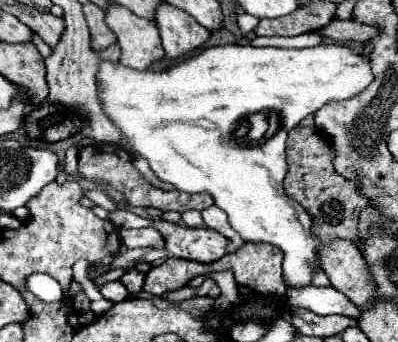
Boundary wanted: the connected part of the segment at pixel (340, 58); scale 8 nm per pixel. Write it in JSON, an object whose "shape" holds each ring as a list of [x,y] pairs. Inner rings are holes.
{"shape":[[[329,43],[329,45],[319,45],[313,49],[279,49],[279,47],[253,47],[253,45],[219,45],[219,47],[211,47],[205,49],[203,53],[199,53],[197,57],[191,57],[187,61],[181,61],[173,67],[169,67],[167,71],[155,71],[155,69],[147,69],[147,71],[133,71],[121,63],[111,63],[111,61],[101,61],[99,71],[97,71],[97,95],[99,95],[99,103],[105,111],[105,115],[123,131],[121,141],[127,141],[131,145],[131,149],[139,155],[143,155],[151,169],[155,171],[155,175],[161,181],[171,183],[175,189],[179,191],[187,191],[187,193],[201,193],[207,191],[213,199],[215,205],[219,209],[223,209],[229,217],[231,227],[241,235],[241,239],[245,243],[271,243],[275,247],[279,247],[283,251],[283,277],[285,277],[285,287],[287,289],[305,289],[311,285],[313,281],[313,271],[319,267],[319,245],[317,239],[311,233],[311,217],[305,213],[305,209],[301,209],[301,205],[297,205],[297,201],[293,201],[291,197],[285,195],[283,189],[283,179],[287,173],[287,161],[285,161],[285,149],[283,143],[287,141],[287,133],[299,125],[301,119],[305,119],[307,115],[313,115],[317,109],[321,109],[325,103],[329,101],[341,101],[341,99],[351,99],[357,93],[361,93],[363,89],[367,89],[373,83],[373,71],[369,65],[369,59],[357,51],[353,51],[349,45],[337,45],[337,43]],[[259,111],[273,111],[273,115],[279,117],[277,129],[269,135],[265,135],[261,141],[251,143],[245,137],[239,137],[239,127],[241,123],[249,117],[255,115]]]}

